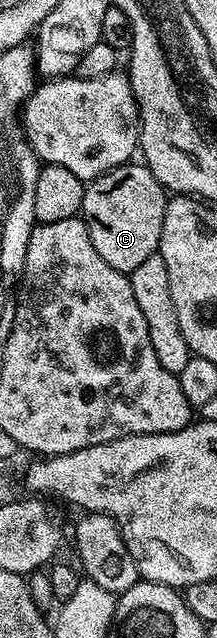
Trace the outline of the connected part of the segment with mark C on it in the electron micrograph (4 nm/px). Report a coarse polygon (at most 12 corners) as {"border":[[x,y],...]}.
{"border":[[143,164],[84,187],[98,256],[131,274],[157,253],[166,191]]}

